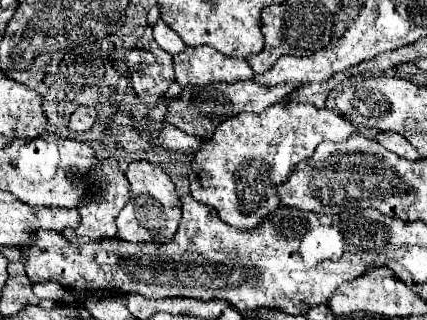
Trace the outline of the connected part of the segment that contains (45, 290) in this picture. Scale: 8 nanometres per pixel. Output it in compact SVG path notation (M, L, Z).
M43 281L43 283L35 283L33 285L33 293L41 299L51 299L51 301L59 301L65 295L65 289L55 283L55 281Z

